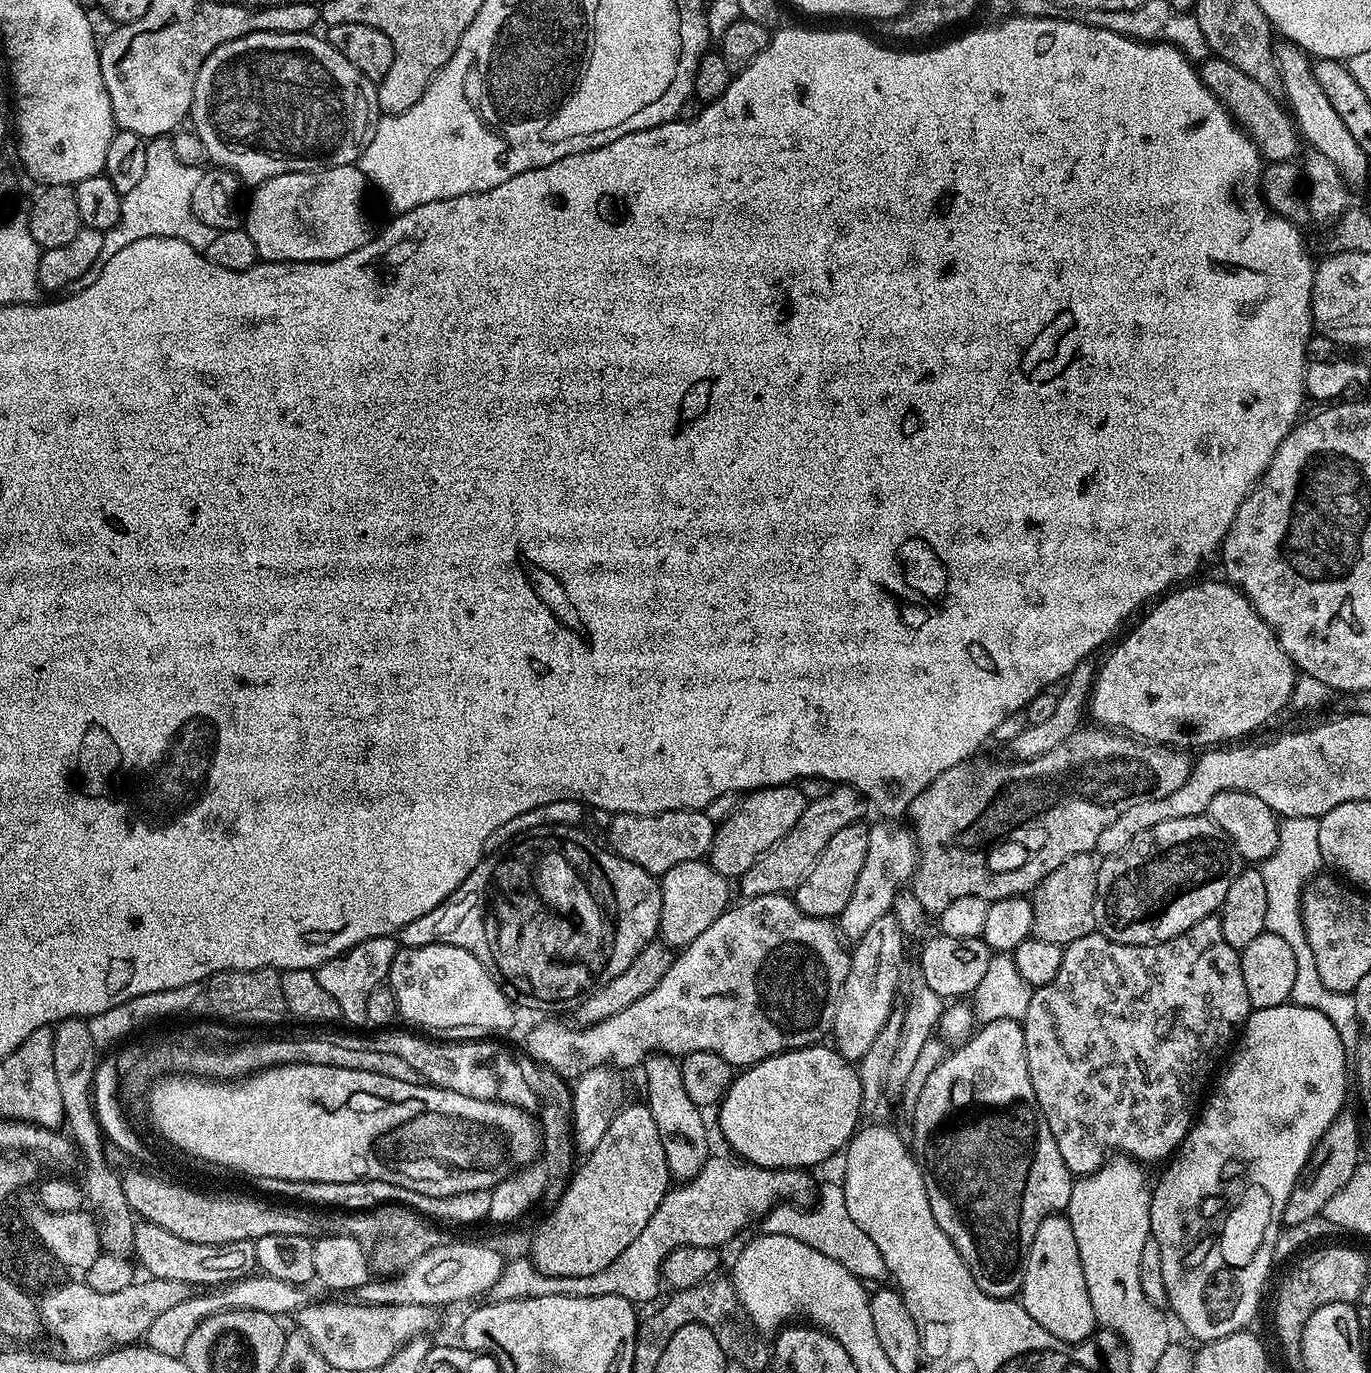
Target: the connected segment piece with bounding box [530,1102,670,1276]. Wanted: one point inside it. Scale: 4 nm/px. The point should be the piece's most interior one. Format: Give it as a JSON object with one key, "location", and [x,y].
{"location":[612,1194]}

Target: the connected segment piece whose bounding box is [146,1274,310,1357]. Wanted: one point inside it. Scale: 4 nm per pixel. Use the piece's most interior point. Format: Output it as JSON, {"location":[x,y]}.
{"location":[167,1334]}

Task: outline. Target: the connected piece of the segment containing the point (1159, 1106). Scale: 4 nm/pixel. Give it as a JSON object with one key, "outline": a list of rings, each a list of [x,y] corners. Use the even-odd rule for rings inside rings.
{"outline":[[[1213,914],[1202,918],[1202,922],[1194,922],[1190,930],[1157,944],[1119,944],[1106,938],[1099,930],[1086,934],[1086,938],[1078,938],[1067,944],[1062,956],[1062,966],[1058,966],[1058,974],[1054,974],[1054,978],[1046,982],[1046,986],[1033,991],[1030,1006],[1026,1009],[1022,1023],[1030,1082],[1034,1085],[1038,1106],[1042,1106],[1046,1122],[1050,1122],[1050,1134],[1054,1134],[1054,1142],[1058,1142],[1058,1152],[1062,1154],[1062,1160],[1066,1162],[1073,1177],[1079,1178],[1097,1172],[1105,1160],[1109,1159],[1110,1154],[1115,1152],[1130,1156],[1137,1162],[1167,1161],[1188,1137],[1188,1132],[1197,1119],[1202,1097],[1209,1087],[1208,1079],[1211,1078],[1216,1063],[1220,1059],[1221,1061],[1225,1059],[1226,1053],[1233,1047],[1238,1033],[1243,1029],[1244,1023],[1248,1021],[1248,1015],[1253,1010],[1250,994],[1246,994],[1246,981],[1242,979],[1240,952],[1234,946],[1230,946],[1230,942],[1226,942],[1226,934],[1222,934],[1219,915]]]}

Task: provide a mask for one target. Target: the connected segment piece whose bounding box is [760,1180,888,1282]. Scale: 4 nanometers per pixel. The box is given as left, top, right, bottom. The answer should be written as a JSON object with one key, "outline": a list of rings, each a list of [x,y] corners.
{"outline":[[[836,1180],[825,1182],[817,1191],[814,1206],[803,1206],[793,1201],[781,1201],[760,1222],[761,1231],[770,1235],[790,1236],[840,1262],[859,1279],[870,1282],[887,1275],[887,1266],[878,1246],[860,1226],[854,1223],[846,1207],[843,1185]]]}

